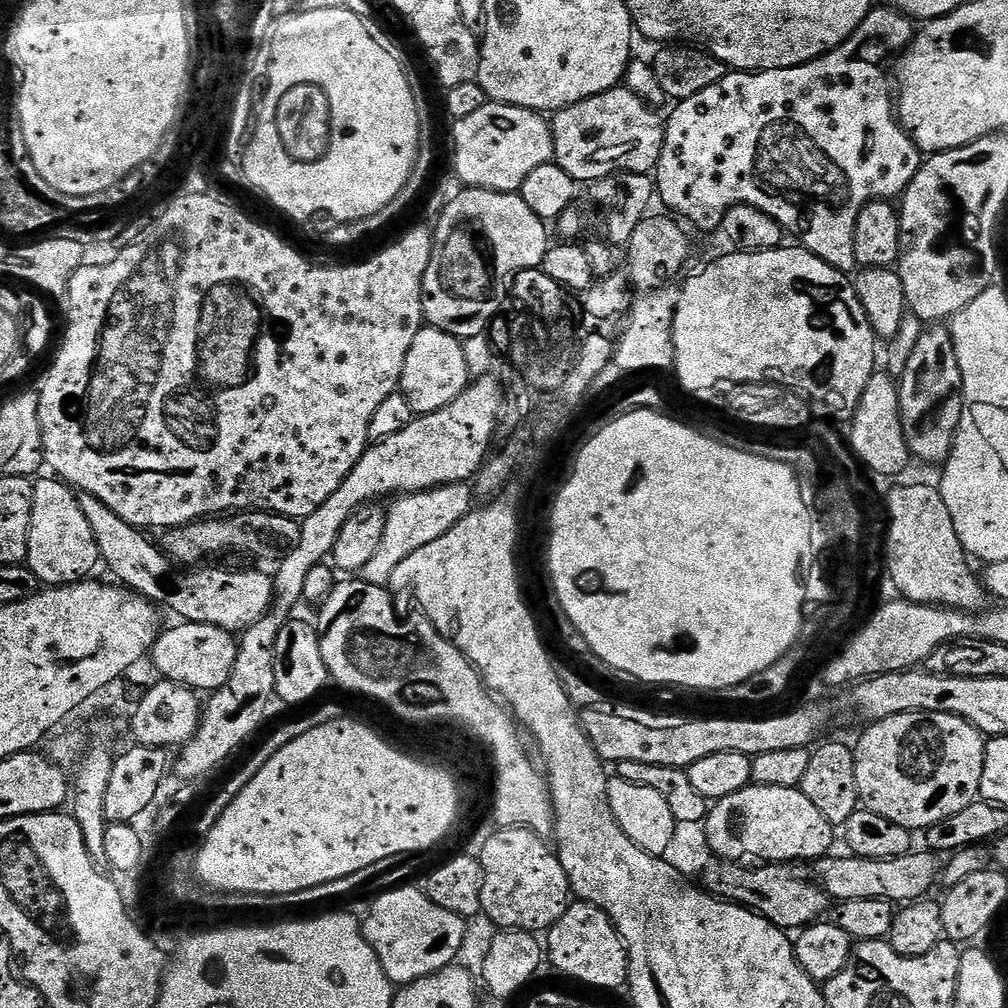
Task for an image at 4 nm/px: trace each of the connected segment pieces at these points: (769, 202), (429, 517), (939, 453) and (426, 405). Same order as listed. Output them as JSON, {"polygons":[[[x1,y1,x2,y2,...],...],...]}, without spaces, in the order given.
{"polygons":[[[887,6,873,7,868,17,857,26,854,34,846,38,832,52,826,52,816,60,799,64,793,68,782,70,766,70,765,72,737,72,729,71,714,86,706,86,702,94,694,94,694,98,686,98,675,105,672,117,667,117,664,129,664,145,660,161,654,169,654,188,658,193,658,200,669,208,669,213,675,214,681,221,689,220,696,228,704,232,715,233,724,216,731,208,747,206,761,212,769,220,778,222,789,237,797,236,799,243,810,254,822,258,831,268,837,268,842,273,851,273,851,268,857,267,854,254,854,226,858,222,858,214,862,214,864,207,873,202,892,202,903,197,904,191,918,174,922,163,922,153,912,139,908,137,901,126,894,107,894,88,890,83,890,76,884,73,884,60,892,55,903,53,912,42,914,35,913,21,903,12]],[[467,483,445,484,442,488,431,488,429,492,414,492,404,494,395,501,390,508,386,522,386,534,382,534,382,546,378,546,378,554,366,562,362,578,367,584,387,585,392,579,398,564,410,558,416,550,438,542,452,527,468,515,473,507,474,492]],[[944,326,929,327,918,338,906,370,898,377,904,437,915,459,917,456,924,464,940,466,952,455,956,428,964,413,963,386,951,331]],[[431,326,421,327,414,338,414,346,410,346,410,354,406,354,406,366,402,366,402,378,399,391,404,393,406,402,410,402,416,416,425,416,450,406,452,402,468,389,470,377,466,370,466,358,462,354,462,343,449,332,443,332]]]}

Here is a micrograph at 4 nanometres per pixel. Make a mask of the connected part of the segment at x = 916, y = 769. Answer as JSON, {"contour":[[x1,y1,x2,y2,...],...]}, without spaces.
{"contour":[[911,712,877,720,865,728,868,729,861,734,860,741,854,744,854,755,860,803,867,811,882,814,882,818,890,818,890,822,909,830,927,830,976,803,982,782,986,737,973,724,954,714]]}

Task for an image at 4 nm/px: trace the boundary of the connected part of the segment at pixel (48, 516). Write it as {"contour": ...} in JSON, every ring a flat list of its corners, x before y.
{"contour":[[59,478,37,479,32,486,32,517,28,531,26,567,44,586,79,584,91,577,101,563,94,530,82,514,79,495]]}

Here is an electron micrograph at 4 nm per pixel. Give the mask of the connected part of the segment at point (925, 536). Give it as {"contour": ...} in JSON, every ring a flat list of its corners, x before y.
{"contour":[[904,484,896,488,888,496,888,536,886,532,886,572,892,575,892,584,903,599,913,604,931,604,953,610,975,613,983,609,990,597,982,583,981,577,972,573,970,557,965,552,958,538,958,530,954,530,954,518,950,518,950,510,946,510,946,502,942,498,939,487,928,484]]}

